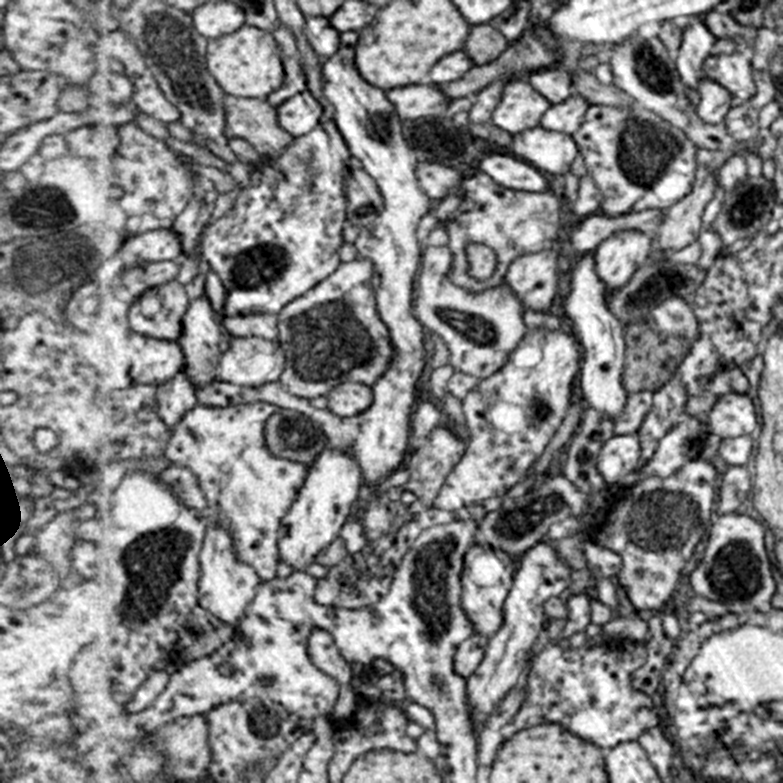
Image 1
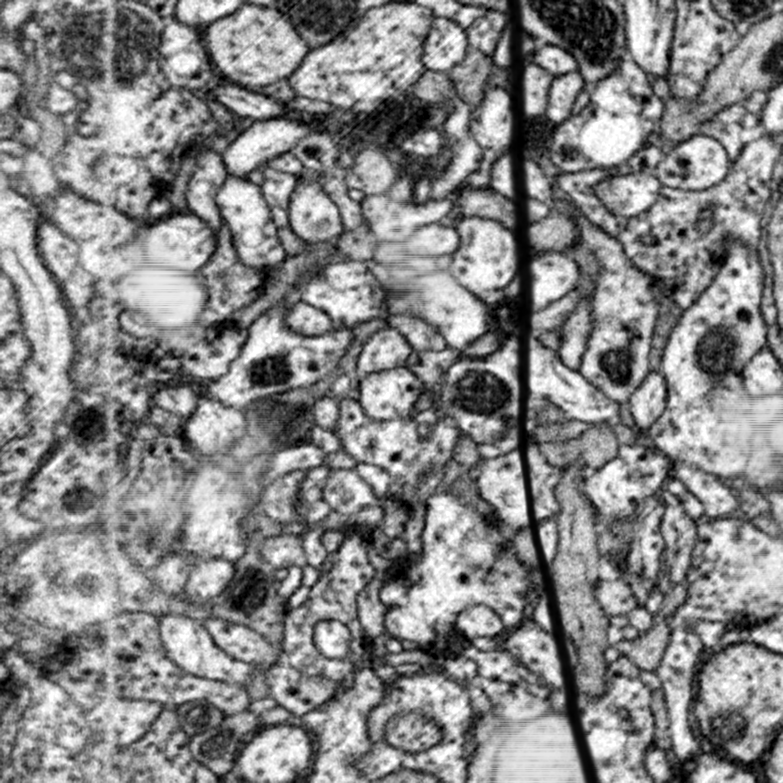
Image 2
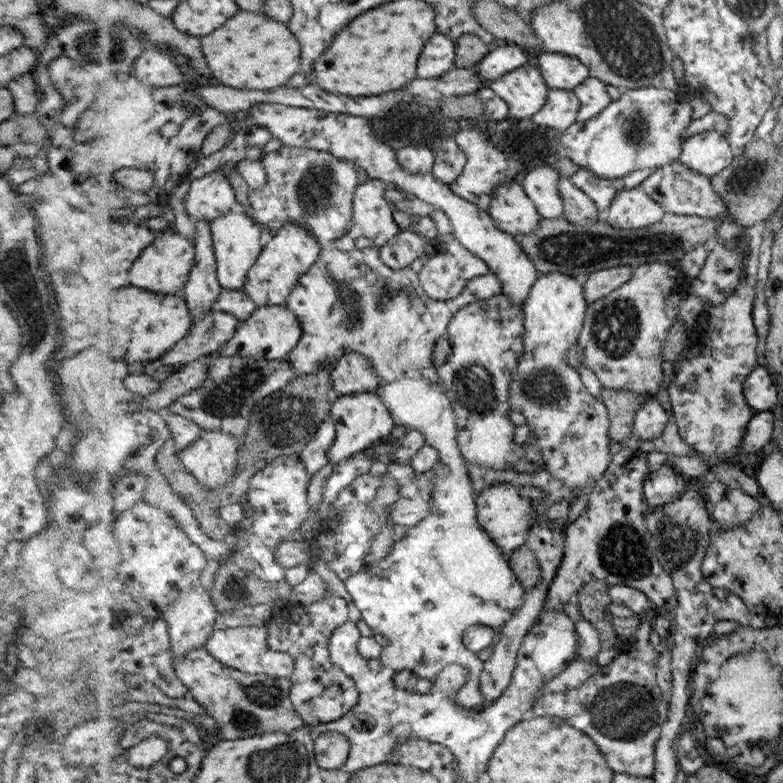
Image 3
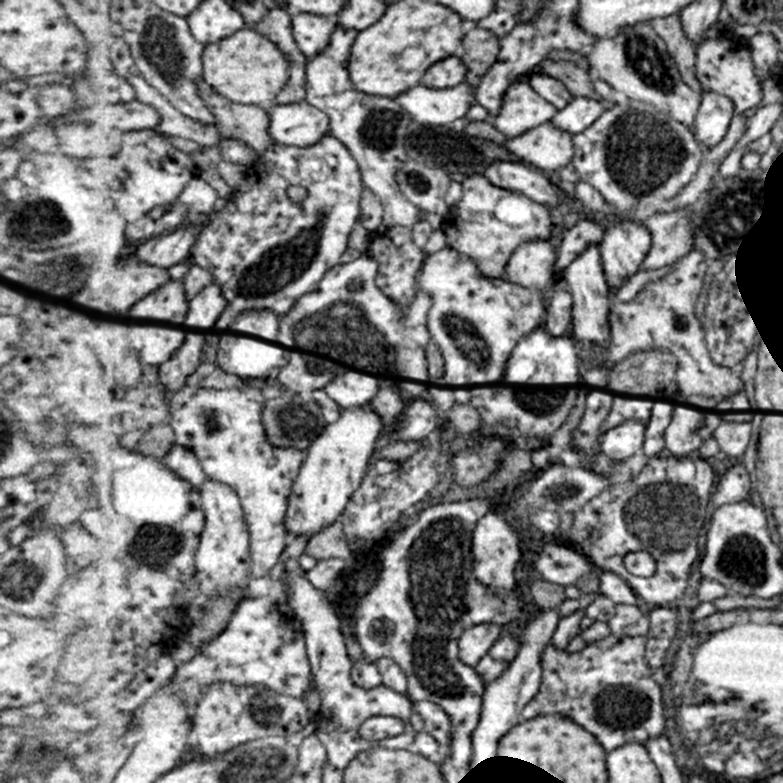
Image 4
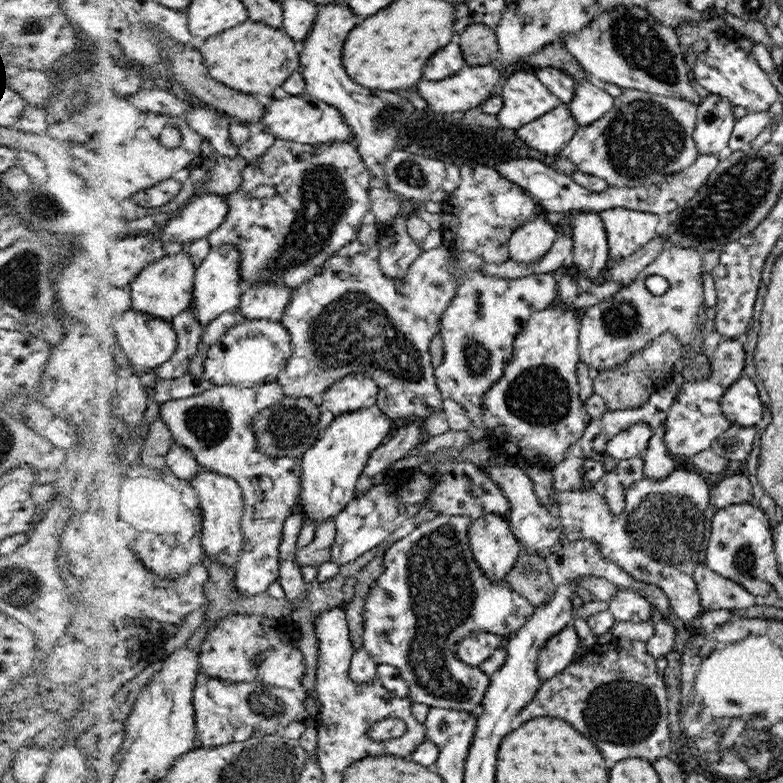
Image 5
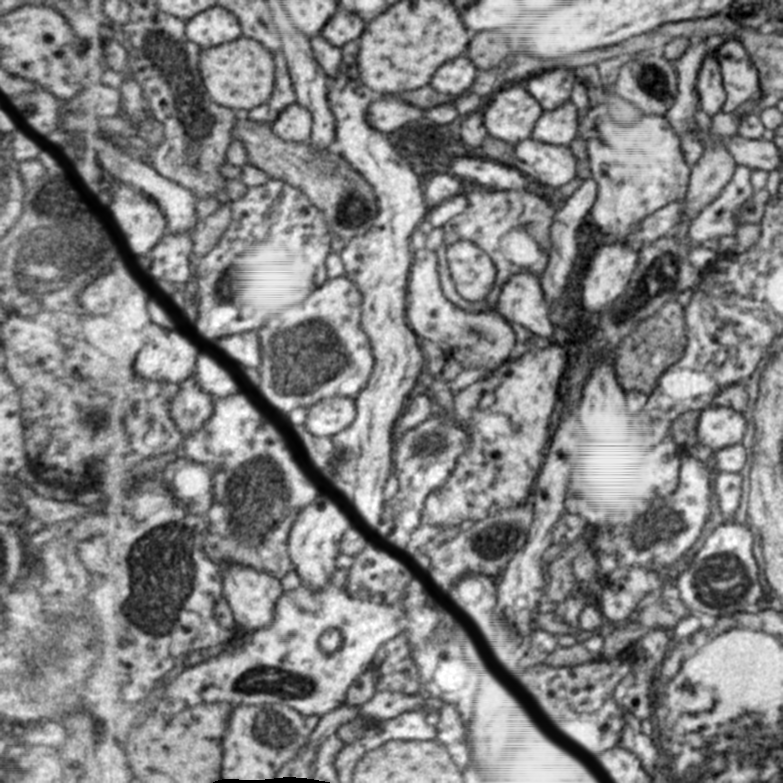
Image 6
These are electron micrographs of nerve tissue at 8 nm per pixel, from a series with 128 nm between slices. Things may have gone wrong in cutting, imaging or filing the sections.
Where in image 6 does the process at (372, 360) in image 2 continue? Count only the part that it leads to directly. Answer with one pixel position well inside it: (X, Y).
(337, 414)

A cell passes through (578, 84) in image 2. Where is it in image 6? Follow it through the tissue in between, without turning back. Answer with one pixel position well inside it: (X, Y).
(560, 127)

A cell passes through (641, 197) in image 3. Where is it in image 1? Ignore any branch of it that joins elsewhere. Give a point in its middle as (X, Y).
(619, 259)

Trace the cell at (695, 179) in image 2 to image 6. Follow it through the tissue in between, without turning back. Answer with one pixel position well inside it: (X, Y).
(713, 94)

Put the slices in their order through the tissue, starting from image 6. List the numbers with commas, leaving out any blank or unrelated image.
6, 1, 4, 5, 3, 2

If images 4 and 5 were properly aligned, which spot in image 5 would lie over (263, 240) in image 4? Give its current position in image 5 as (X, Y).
(264, 231)

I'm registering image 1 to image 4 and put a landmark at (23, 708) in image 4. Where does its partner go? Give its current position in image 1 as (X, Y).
(22, 712)

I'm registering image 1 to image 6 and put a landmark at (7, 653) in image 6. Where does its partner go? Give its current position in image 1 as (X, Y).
(1, 658)

